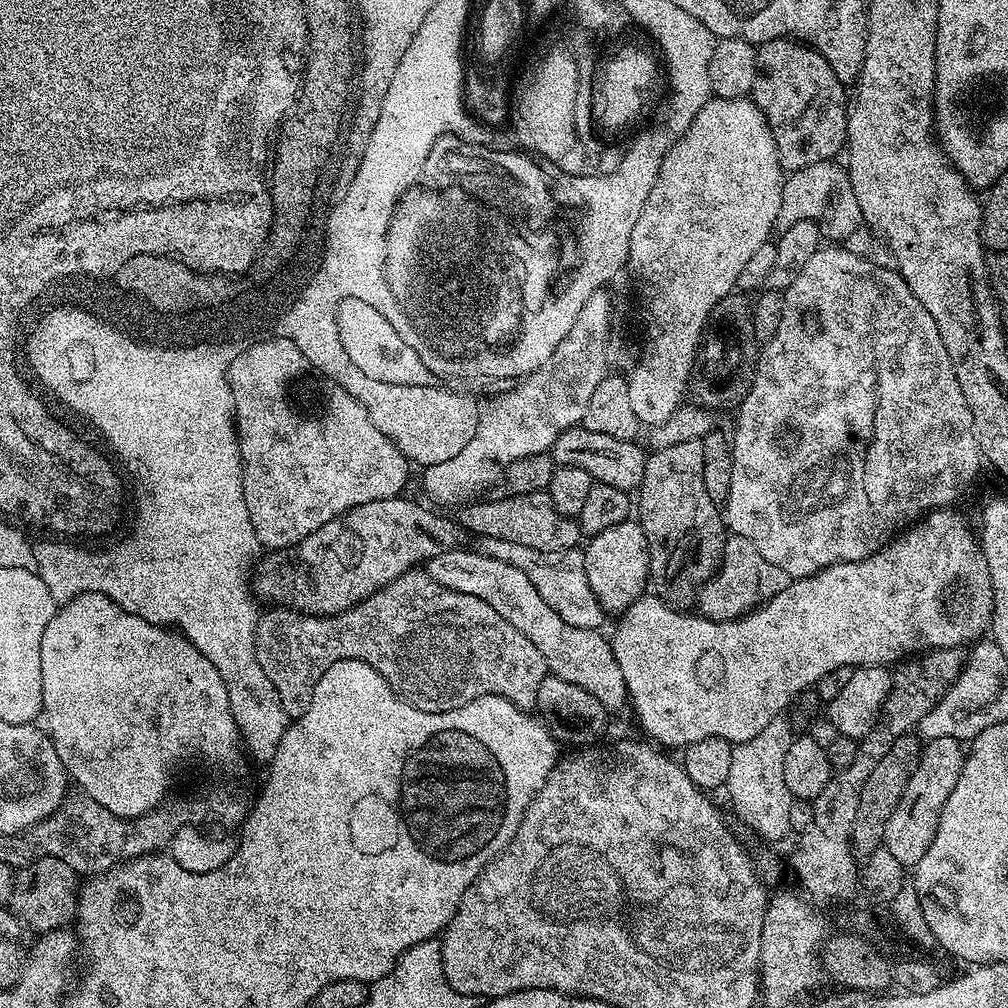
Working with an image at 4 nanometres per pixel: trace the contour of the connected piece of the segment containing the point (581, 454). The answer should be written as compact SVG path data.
M583 426L567 428L552 444L550 455L559 467L578 466L586 470L597 484L614 486L614 490L635 493L640 487L646 470L646 452L639 448L636 440L610 438L610 434L598 434L598 430L586 430Z

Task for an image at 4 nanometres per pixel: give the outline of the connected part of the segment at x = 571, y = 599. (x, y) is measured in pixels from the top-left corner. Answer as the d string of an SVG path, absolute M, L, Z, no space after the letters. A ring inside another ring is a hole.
M481 536L475 543L475 551L490 558L498 558L498 562L510 562L510 566L518 566L518 570L522 570L522 574L526 574L526 578L534 582L534 590L542 594L550 610L554 610L554 614L558 614L562 622L570 622L570 626L578 626L582 630L600 630L605 627L603 624L606 613L598 598L594 598L594 590L590 590L584 554L579 547L561 552L539 552L530 550L530 546L522 546L519 542L506 542L506 538L489 536Z

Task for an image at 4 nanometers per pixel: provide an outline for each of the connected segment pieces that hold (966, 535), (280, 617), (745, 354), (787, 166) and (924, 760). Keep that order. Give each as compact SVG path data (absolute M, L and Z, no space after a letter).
M955 507L938 508L934 512L916 521L910 528L904 529L895 540L884 545L874 554L862 558L859 562L832 564L815 572L813 576L801 576L793 579L769 604L738 620L708 620L705 616L693 614L691 611L672 607L655 594L645 594L629 606L619 617L616 629L610 632L610 643L614 650L614 658L618 658L618 666L622 669L622 678L626 678L626 690L630 701L630 709L636 715L640 728L649 741L663 746L665 749L689 748L694 742L702 742L702 738L722 738L732 745L750 742L754 734L766 730L776 716L785 711L784 707L799 692L811 689L820 683L820 679L839 668L852 668L866 664L892 666L913 654L923 654L938 648L964 648L981 639L992 627L992 611L994 610L994 586L990 586L990 570L986 566L986 558L980 549L977 533L968 525L968 520Z
M424 570L403 572L373 596L333 616L306 616L283 606L272 606L267 611L256 621L256 653L262 670L266 670L266 678L274 682L278 702L282 702L282 710L289 718L306 714L314 686L318 686L322 674L326 674L334 662L343 660L366 662L386 678L397 696L427 712L449 712L483 696L501 696L514 702L514 706L532 710L536 707L538 686L542 686L544 677L549 675L542 654L538 654L538 646L534 646L526 634L514 630L494 606L482 602L482 598L438 586Z
M733 290L714 306L708 325L700 335L700 349L696 352L696 366L688 381L688 391L695 403L711 408L713 413L721 414L727 408L739 409L754 382L758 341L754 334L752 306L753 301L747 295Z
M787 38L771 40L759 45L756 53L756 81L750 93L762 110L770 130L774 134L774 146L778 150L780 167L791 174L806 166L814 166L814 162L836 160L845 151L848 139L848 112L846 100L844 104L845 85L841 84L834 70L830 70L830 62L822 58L807 44Z
M934 738L923 745L918 770L914 770L898 806L894 806L894 814L890 814L890 822L886 822L883 847L888 848L900 864L914 866L922 854L930 850L930 842L934 842L934 834L938 830L942 806L946 806L950 790L954 790L958 774L962 774L965 755L965 745L954 738Z

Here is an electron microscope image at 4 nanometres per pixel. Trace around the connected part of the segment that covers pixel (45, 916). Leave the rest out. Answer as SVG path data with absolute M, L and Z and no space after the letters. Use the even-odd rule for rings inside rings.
M39 856L31 864L25 864L16 872L14 878L14 894L10 898L8 908L25 929L33 928L33 933L43 934L55 928L68 928L76 918L76 897L80 895L81 881L76 881L78 874L66 862L53 856Z

